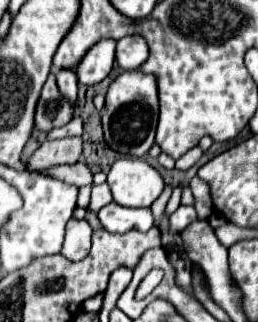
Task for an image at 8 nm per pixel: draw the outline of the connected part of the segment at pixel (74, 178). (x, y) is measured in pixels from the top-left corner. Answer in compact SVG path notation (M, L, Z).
M81 161L75 163L75 165L55 165L55 167L43 169L39 173L51 175L53 179L59 179L59 181L65 181L65 183L71 183L71 185L77 185L77 187L91 185L91 179L93 179L93 173Z

